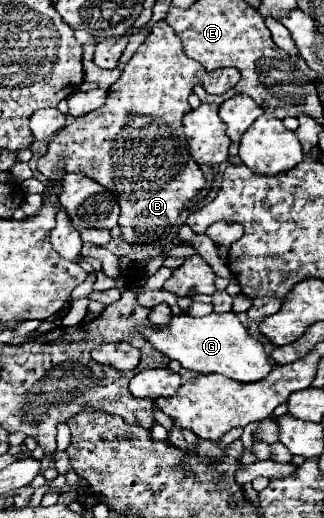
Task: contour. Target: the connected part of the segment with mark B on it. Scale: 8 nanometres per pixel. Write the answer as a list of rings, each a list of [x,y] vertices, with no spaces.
[[[167,21],[155,23],[153,33],[125,65],[123,75],[109,87],[105,107],[87,113],[83,117],[77,117],[67,127],[63,127],[49,143],[47,153],[39,157],[37,161],[39,173],[49,181],[57,181],[59,179],[57,169],[63,163],[65,173],[83,173],[91,177],[93,181],[113,191],[113,195],[117,195],[117,201],[121,205],[119,227],[123,233],[121,235],[123,241],[153,243],[161,239],[161,227],[165,229],[175,225],[179,213],[183,211],[183,205],[191,201],[205,187],[203,171],[187,153],[189,147],[181,127],[183,115],[191,111],[187,97],[193,91],[193,87],[203,81],[205,73],[207,71],[201,67],[201,63],[185,55],[181,47],[181,39],[167,25]]]

